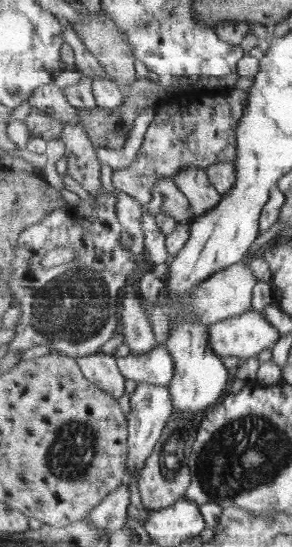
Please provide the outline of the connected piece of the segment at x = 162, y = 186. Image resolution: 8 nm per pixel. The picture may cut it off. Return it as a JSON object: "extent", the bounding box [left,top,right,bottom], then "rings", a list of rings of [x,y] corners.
{"extent":[147,178,194,225],"rings":[[[171,178],[159,180],[154,185],[154,198],[151,200],[147,211],[151,215],[159,215],[161,212],[173,216],[179,224],[191,225],[194,215],[192,213],[189,198],[177,187]]]}

